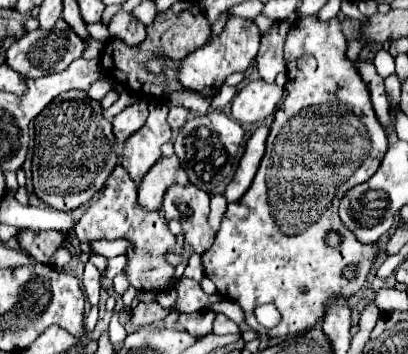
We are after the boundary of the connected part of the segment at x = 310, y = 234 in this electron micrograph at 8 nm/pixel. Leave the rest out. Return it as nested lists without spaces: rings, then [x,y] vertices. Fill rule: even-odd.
[[[316,16],[298,18],[288,32],[284,58],[288,64],[288,82],[284,86],[286,98],[274,114],[260,168],[244,198],[228,204],[214,244],[202,254],[204,274],[216,284],[218,294],[236,300],[244,308],[246,324],[254,332],[280,338],[310,330],[324,316],[324,302],[328,298],[338,294],[348,298],[362,288],[378,248],[376,244],[366,246],[350,234],[338,218],[338,204],[350,188],[366,182],[378,170],[388,150],[386,132],[372,110],[372,102],[368,102],[368,86],[360,82],[356,66],[346,58],[346,38],[340,30],[338,18],[332,18],[330,22],[320,22]],[[330,232],[340,236],[340,244],[336,248],[326,244],[326,236]],[[348,266],[356,268],[356,276],[350,280],[342,274]],[[300,286],[306,286],[308,292],[302,294]],[[260,304],[274,304],[278,308],[282,314],[278,326],[264,328],[258,324],[252,310]]]

